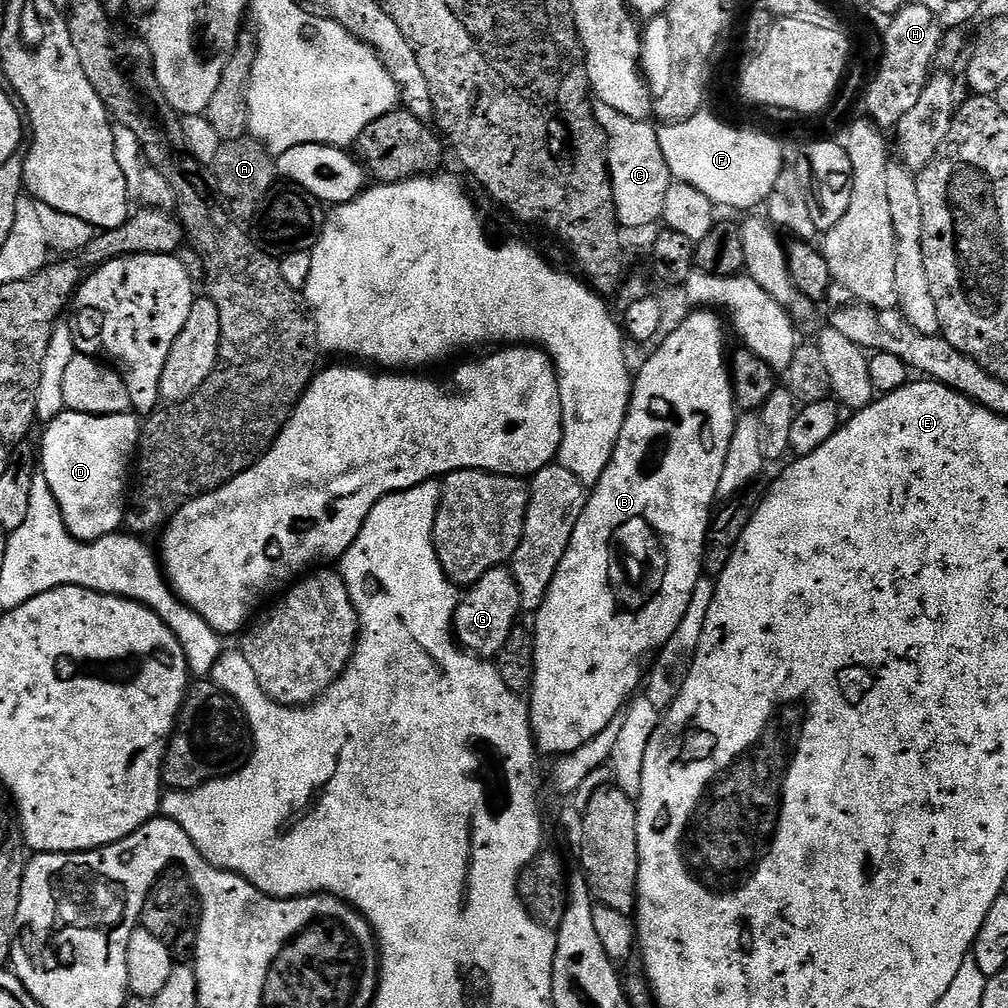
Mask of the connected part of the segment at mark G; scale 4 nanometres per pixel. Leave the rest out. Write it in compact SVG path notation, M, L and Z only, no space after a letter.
M501 566L482 574L478 582L467 585L460 597L460 604L456 607L452 626L460 647L473 656L494 658L502 650L506 638L510 638L510 634L518 626L519 620L516 619L519 616L522 616L522 609L516 576L511 567Z

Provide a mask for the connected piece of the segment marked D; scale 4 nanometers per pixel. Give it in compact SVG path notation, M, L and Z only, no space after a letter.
M61 412L44 428L44 441L38 444L38 468L44 474L64 515L65 526L74 539L101 540L117 535L126 524L126 501L130 496L130 469L140 447L142 420L132 412L122 414L82 414Z

